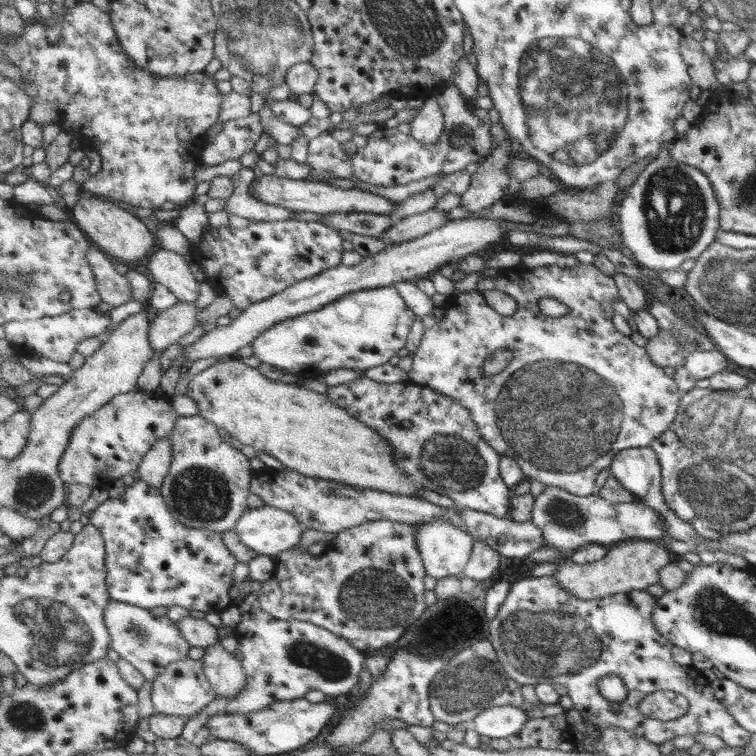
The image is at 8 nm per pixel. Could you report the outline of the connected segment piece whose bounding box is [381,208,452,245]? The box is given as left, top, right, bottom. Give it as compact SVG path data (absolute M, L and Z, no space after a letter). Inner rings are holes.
M434 208L428 212L398 220L381 239L388 245L422 238L422 236L446 226L450 221L452 221L450 211Z

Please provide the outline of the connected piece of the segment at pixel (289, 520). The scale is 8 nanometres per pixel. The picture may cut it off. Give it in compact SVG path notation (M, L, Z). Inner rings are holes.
M265 504L262 508L253 508L246 513L236 525L235 532L239 540L251 550L277 559L281 553L293 550L302 542L302 534L306 531L306 529L302 530L302 525L296 514Z

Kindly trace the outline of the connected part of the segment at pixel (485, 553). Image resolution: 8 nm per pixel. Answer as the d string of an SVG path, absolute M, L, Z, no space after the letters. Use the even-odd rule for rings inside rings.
M476 541L473 549L473 558L466 568L465 575L474 580L490 580L496 570L502 566L503 555L490 544Z

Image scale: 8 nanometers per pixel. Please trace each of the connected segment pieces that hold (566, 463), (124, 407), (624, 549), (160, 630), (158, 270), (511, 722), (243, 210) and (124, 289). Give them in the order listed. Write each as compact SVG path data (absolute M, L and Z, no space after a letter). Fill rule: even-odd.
M580 263L578 266L566 267L554 264L533 269L518 267L516 269L498 270L496 275L492 277L480 278L476 289L473 291L458 293L456 308L449 309L442 319L436 318L434 315L428 315L422 318L425 326L425 335L423 336L422 344L413 354L415 363L414 368L409 372L410 377L413 381L422 383L422 385L431 386L434 390L442 391L442 393L450 395L450 397L454 397L454 399L458 399L462 405L470 407L474 420L476 420L478 426L481 427L485 439L496 448L496 450L501 451L502 456L517 460L529 480L538 480L544 485L547 485L547 487L556 486L562 488L562 490L568 490L572 492L572 494L578 494L578 496L592 496L592 494L597 494L601 489L598 487L598 476L600 476L600 472L606 469L611 470L614 459L622 450L652 445L656 437L660 437L662 433L669 429L669 426L676 420L678 412L680 412L681 398L684 395L684 393L680 391L680 388L678 388L676 382L674 382L674 379L670 378L662 367L653 362L648 351L644 352L644 348L638 348L628 336L624 336L624 334L616 328L614 316L616 316L616 302L620 299L620 289L613 275L606 274L605 271L600 270L595 263ZM488 290L502 290L502 292L510 294L510 296L518 302L518 313L510 316L500 314L496 308L490 306L490 303L488 303L488 299L486 299L486 295L484 295L484 292L488 292ZM548 297L555 298L562 302L562 304L566 304L571 310L570 313L558 318L544 314L542 308L540 308L540 300ZM500 348L514 351L514 362L510 364L502 374L498 374L498 376L494 376L494 378L486 378L486 376L484 376L486 359L488 359L496 349Z
M140 388L114 397L74 429L69 449L60 465L64 482L68 486L84 484L96 488L114 486L122 476L136 476L156 442L174 434L178 418L181 418L176 403L176 399L164 392L148 392Z
M640 540L639 542L631 541L616 544L610 548L608 556L602 561L593 564L579 564L578 562L570 561L564 564L559 564L557 572L555 572L555 578L561 583L561 586L568 590L569 594L576 596L584 601L592 601L595 599L610 597L616 594L628 594L633 590L647 590L650 585L659 583L660 571L664 566L670 564L670 553L673 557L673 553L668 549L666 544L658 544L650 542L649 540Z
M113 601L106 612L106 623L113 638L113 649L132 662L148 681L156 681L173 662L190 658L192 643L184 637L178 622L167 615L158 618L142 606Z
M162 248L150 256L149 270L155 281L169 286L180 301L194 304L200 300L200 282L192 274L184 255Z
M508 704L489 708L476 718L476 731L491 738L508 738L524 730L530 720L524 707Z
M243 167L239 173L233 176L235 184L234 195L228 200L227 208L225 209L230 214L235 214L251 221L286 221L296 218L296 214L300 211L294 211L290 208L276 206L256 200L250 194L253 188L254 168Z
M92 245L88 251L88 260L94 268L95 276L98 279L98 289L102 293L104 302L116 308L122 306L132 298L132 284L128 276L117 272L113 264L113 258L109 253L104 252L99 245Z

